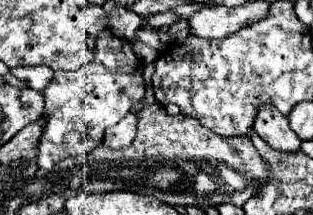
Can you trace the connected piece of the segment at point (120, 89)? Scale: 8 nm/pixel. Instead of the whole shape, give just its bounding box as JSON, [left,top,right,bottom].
[38,30,142,170]

